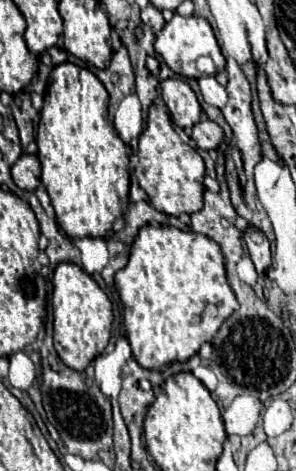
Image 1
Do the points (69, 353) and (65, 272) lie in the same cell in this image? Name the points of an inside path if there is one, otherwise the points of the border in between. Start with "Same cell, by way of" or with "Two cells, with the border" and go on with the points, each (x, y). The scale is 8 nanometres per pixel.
Same cell, by way of (74, 354), (68, 342), (62, 278)

